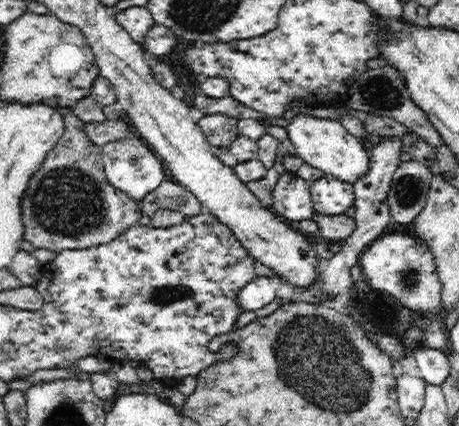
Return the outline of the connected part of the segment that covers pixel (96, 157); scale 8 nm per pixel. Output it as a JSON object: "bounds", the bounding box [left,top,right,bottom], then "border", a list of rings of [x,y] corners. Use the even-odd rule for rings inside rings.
{"bounds":[21,109,143,253],"border":[[[70,109],[61,110],[65,130],[58,139],[50,156],[32,174],[28,189],[21,197],[21,216],[24,223],[24,240],[38,248],[60,253],[62,250],[91,249],[92,246],[104,245],[117,238],[127,228],[137,224],[143,215],[140,212],[140,199],[129,198],[122,190],[111,185],[102,164],[102,149],[88,139],[84,131],[86,122],[74,116]]]}

